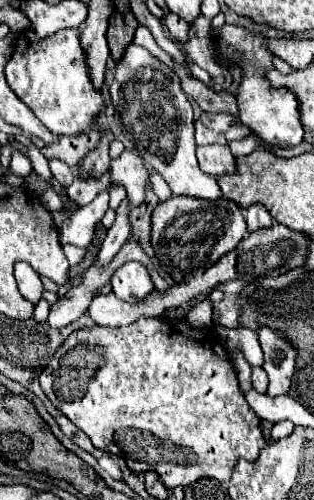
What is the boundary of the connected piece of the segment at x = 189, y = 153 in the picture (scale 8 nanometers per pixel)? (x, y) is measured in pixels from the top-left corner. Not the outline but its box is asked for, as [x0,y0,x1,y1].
[109,45,221,199]

